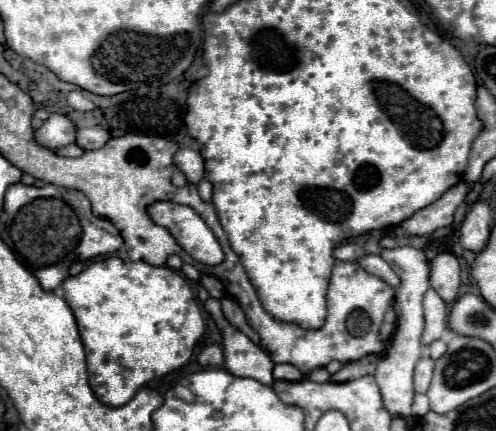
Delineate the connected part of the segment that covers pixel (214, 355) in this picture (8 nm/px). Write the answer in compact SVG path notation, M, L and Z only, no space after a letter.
M208 345L198 355L198 363L202 367L220 367L224 363L224 351L220 345Z

